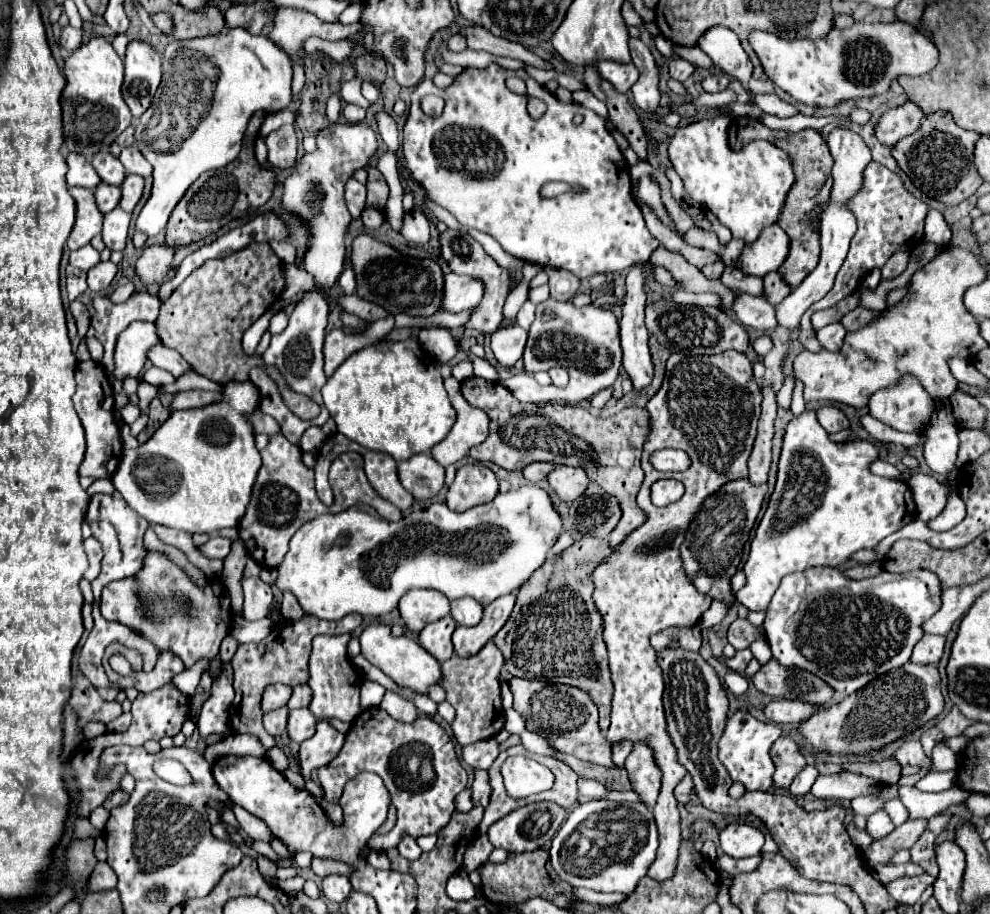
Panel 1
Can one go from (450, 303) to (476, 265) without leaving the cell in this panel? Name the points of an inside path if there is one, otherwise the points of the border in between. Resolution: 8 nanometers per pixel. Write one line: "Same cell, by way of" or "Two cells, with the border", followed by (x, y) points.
Two cells, with the border (452, 272), (457, 275), (468, 275), (483, 282), (483, 298), (471, 310)

